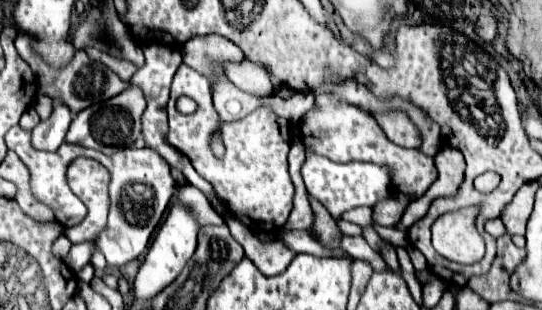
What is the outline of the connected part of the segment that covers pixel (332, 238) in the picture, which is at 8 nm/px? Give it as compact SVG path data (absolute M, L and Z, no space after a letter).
M309 197L311 201L311 207L313 207L313 213L315 213L315 225L313 229L321 235L323 239L323 245L327 247L337 247L337 239L341 237L337 225L335 225L335 219L329 215L329 211L313 197Z

